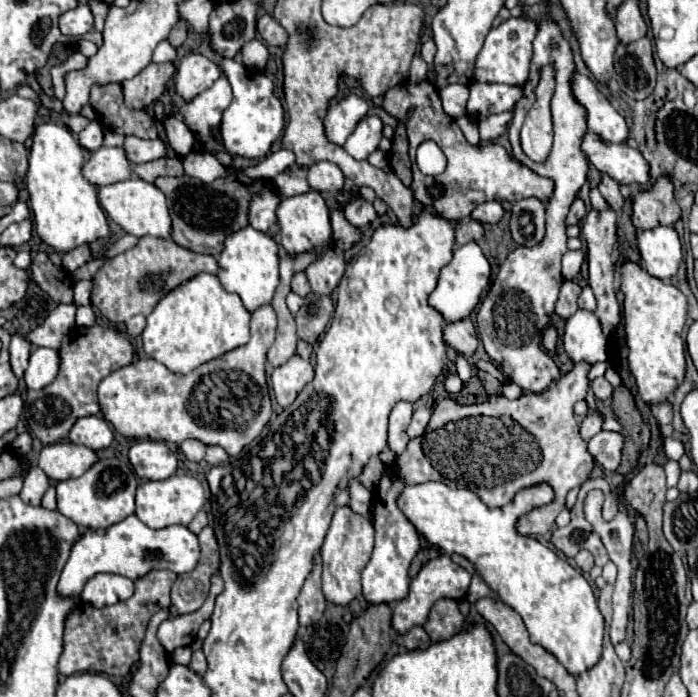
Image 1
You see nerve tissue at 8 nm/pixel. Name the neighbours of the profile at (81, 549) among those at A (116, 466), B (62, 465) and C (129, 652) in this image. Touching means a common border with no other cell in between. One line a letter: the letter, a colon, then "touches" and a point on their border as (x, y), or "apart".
A: touches (109, 526)
B: apart
C: touches (157, 568)

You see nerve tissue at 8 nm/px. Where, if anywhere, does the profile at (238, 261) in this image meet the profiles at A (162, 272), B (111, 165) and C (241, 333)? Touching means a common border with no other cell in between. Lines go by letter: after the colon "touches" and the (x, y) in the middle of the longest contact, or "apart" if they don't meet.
A: touches (218, 266)
B: apart
C: touches (234, 293)

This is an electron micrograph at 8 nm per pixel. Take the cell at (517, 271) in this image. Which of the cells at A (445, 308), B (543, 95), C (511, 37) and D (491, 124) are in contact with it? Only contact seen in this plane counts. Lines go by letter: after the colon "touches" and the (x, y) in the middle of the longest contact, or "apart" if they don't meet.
A: touches (482, 297)
B: touches (550, 115)
C: touches (532, 54)
D: touches (510, 120)

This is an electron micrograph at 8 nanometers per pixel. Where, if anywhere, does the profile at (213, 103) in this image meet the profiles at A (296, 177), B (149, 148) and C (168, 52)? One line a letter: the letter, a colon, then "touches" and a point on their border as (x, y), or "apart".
A: apart
B: apart
C: apart

